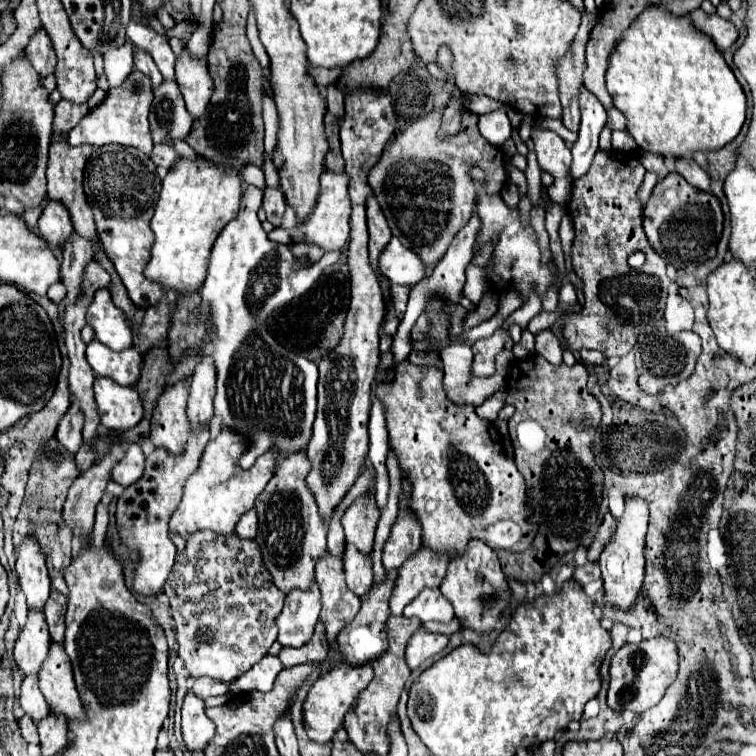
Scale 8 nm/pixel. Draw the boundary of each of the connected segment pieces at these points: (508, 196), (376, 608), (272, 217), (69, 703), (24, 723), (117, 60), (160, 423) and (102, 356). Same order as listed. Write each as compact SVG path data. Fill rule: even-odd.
M507 182L502 191L501 196L503 197L503 200L505 201L506 205L508 207L517 207L519 201L520 201L520 193L518 187L511 183Z
M391 577L381 583L381 585L373 585L371 591L367 595L361 597L361 609L357 613L357 617L345 625L341 629L341 633L337 635L337 647L341 653L341 659L349 665L367 665L373 663L375 659L379 659L385 651L387 651L387 619L389 619L389 595L393 589L393 581Z
M265 189L263 197L263 209L267 213L267 221L273 223L275 227L281 225L283 213L285 213L285 195L281 189Z
M51 643L49 647L49 655L41 667L41 673L39 673L39 689L45 697L45 701L49 703L49 709L55 713L55 715L65 715L65 719L85 719L85 709L83 709L83 703L79 699L79 693L75 689L75 683L73 683L73 673L71 673L71 663L69 663L69 657L65 655L65 649L63 645L57 645L57 643Z
M23 715L23 717L19 719L19 729L21 729L21 735L23 735L23 739L25 739L27 743L39 743L37 727L35 727L35 723L31 721L31 717Z
M125 43L119 49L105 53L105 77L109 81L109 89L121 87L125 79L133 73L133 45Z
M185 381L165 387L151 417L151 443L171 451L171 455L181 455L189 439L189 421L185 415L187 397L189 387Z
M91 341L87 345L87 361L99 377L109 377L119 385L131 385L141 375L143 357L133 347L111 351L103 343Z

